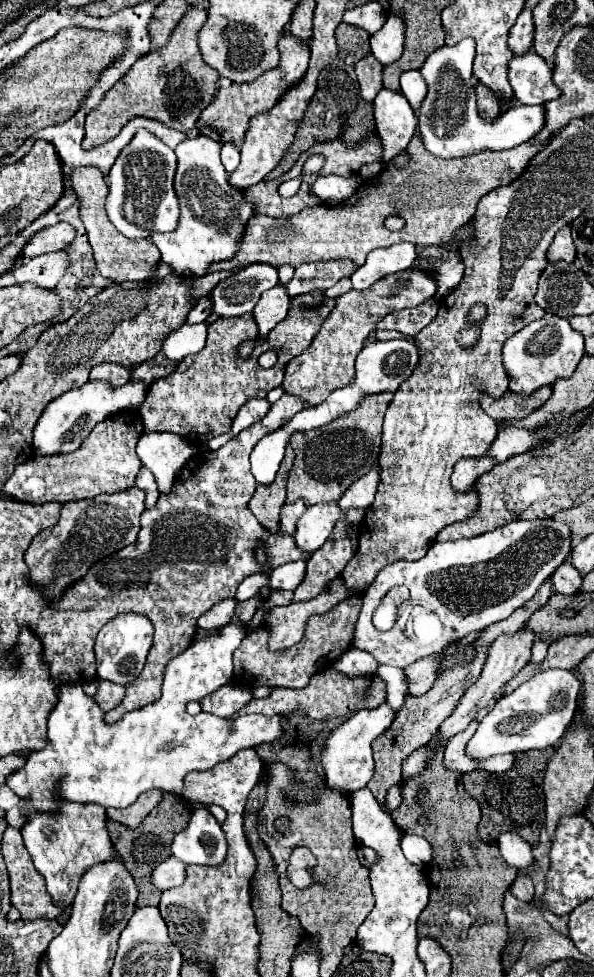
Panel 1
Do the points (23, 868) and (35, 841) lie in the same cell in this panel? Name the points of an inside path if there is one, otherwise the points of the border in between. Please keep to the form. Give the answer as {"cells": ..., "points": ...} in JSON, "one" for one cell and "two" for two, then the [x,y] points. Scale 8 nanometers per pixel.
{"cells":"two","points":[[21,829],[24,844],[32,857],[36,870],[44,877],[47,891],[53,898],[56,906],[61,906],[67,910]]}

